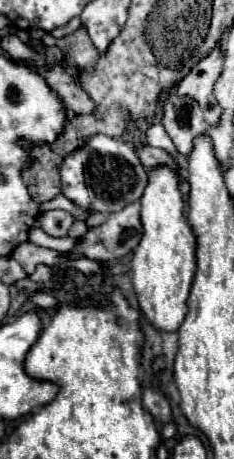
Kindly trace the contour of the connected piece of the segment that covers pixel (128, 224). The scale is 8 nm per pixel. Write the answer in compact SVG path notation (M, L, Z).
M139 202L129 204L121 212L109 214L107 222L91 228L75 246L71 256L87 256L91 260L117 260L133 252L143 236Z

